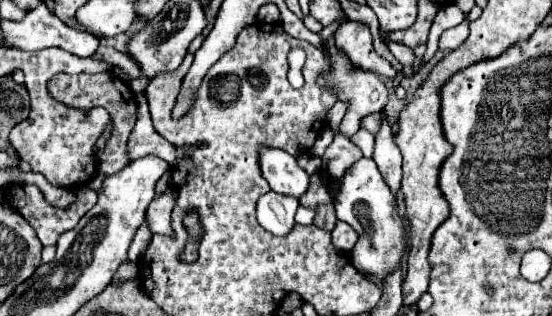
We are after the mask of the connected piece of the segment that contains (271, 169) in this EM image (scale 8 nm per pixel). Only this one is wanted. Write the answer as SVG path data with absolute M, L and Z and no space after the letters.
M260 148L260 168L276 193L299 199L310 186L310 176L296 164L296 158L284 150Z

